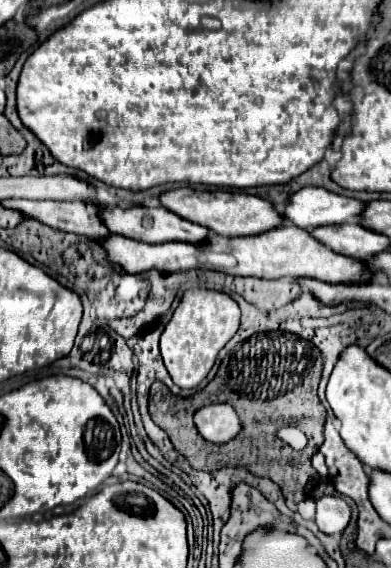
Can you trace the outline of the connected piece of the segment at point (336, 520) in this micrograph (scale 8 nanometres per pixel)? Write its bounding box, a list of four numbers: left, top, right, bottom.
[317,495,351,535]

